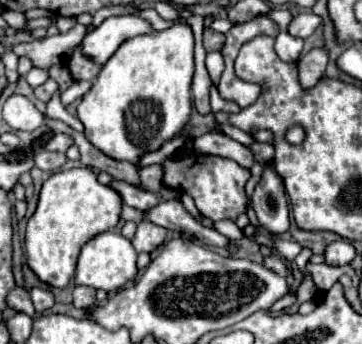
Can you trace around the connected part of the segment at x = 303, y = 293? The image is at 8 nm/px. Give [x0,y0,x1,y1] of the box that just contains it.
[287,273,317,315]

